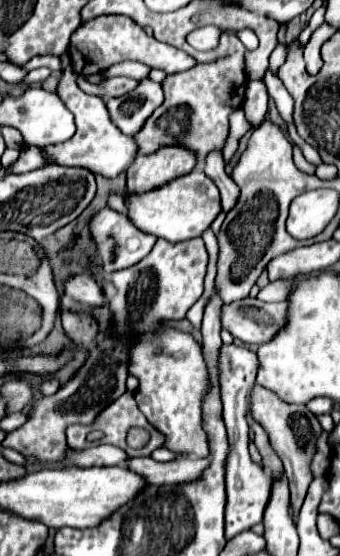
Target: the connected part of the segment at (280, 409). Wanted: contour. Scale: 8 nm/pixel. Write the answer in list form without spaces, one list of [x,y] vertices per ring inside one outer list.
[[[255,385],[253,395],[251,395],[251,411],[253,419],[263,425],[263,429],[269,435],[269,443],[275,449],[277,457],[283,461],[285,475],[289,477],[289,489],[291,489],[291,507],[293,507],[293,519],[297,519],[297,513],[303,505],[307,487],[313,481],[313,471],[311,471],[311,459],[317,451],[317,439],[323,433],[321,423],[317,421],[317,415],[313,415],[305,405],[289,405],[281,401],[273,391]]]

